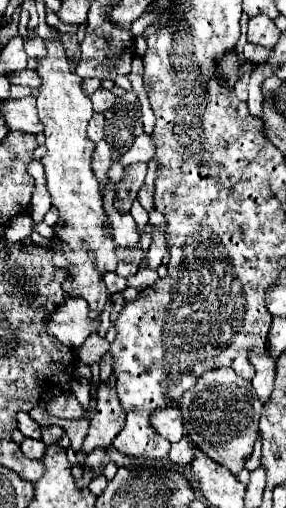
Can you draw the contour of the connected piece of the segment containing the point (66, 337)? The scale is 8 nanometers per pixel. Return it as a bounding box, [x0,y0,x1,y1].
[47,299,101,349]

